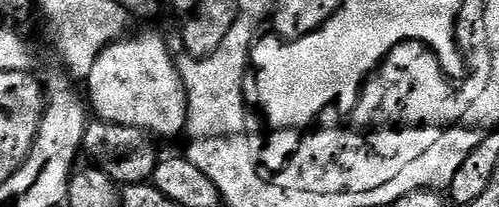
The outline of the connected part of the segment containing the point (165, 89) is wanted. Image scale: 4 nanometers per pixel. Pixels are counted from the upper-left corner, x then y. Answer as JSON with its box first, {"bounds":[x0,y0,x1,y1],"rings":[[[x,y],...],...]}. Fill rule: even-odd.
{"bounds":[87,33,189,139],"rings":[[[141,33],[138,37],[129,35],[113,42],[95,59],[87,85],[89,85],[88,104],[92,112],[94,109],[101,116],[98,118],[102,122],[135,127],[157,139],[177,136],[180,138],[185,132],[189,104],[185,98],[185,91],[181,88],[181,76],[177,70],[174,54],[169,54],[168,43],[157,33]]]}

